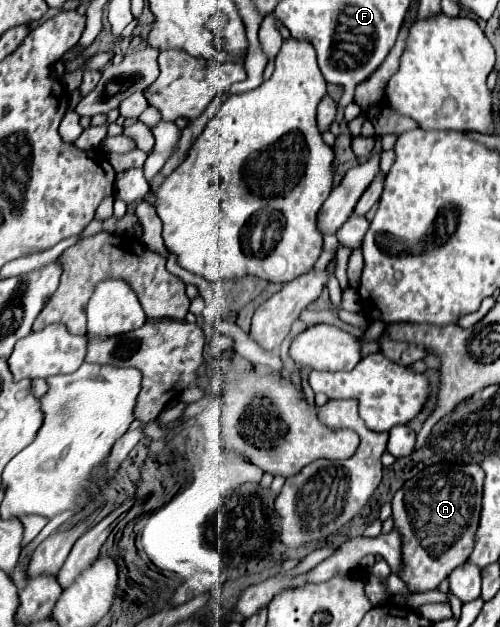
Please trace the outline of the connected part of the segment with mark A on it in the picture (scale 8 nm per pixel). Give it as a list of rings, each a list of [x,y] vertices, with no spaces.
[[[476,463],[468,465],[430,465],[412,479],[408,479],[402,489],[396,491],[392,499],[392,519],[394,527],[402,539],[402,567],[398,577],[406,583],[408,593],[424,593],[436,589],[458,565],[466,563],[474,549],[474,535],[482,511],[482,481],[484,471]]]

